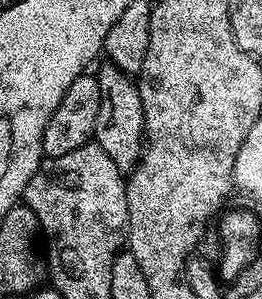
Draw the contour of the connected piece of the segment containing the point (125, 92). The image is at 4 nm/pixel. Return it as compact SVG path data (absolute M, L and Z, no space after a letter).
M108 63L102 65L102 69L95 73L99 83L99 115L95 115L93 141L111 155L122 171L132 171L147 144L143 103L139 99L136 80L130 74Z

